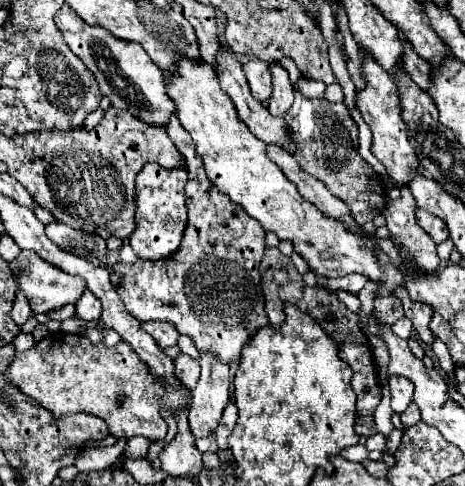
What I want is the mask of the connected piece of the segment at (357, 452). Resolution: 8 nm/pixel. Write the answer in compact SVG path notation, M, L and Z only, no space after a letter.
M355 444L355 446L347 446L341 450L341 456L345 460L353 460L353 462L363 462L367 458L367 448L361 446L361 444Z

